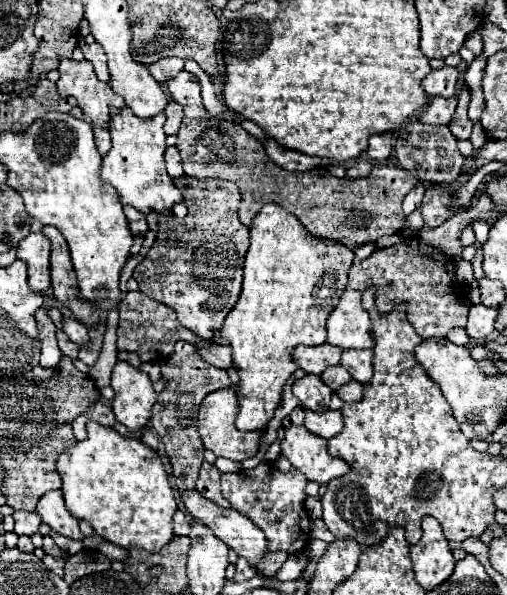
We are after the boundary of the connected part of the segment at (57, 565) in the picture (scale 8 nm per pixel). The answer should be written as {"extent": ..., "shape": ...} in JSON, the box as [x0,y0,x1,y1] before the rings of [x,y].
{"extent":[42,555,64,575],"shape":[[[44,555],[42,557],[42,561],[44,561],[44,565],[50,569],[50,571],[54,571],[56,575],[64,575],[64,559],[62,557],[52,557],[52,555]]]}

